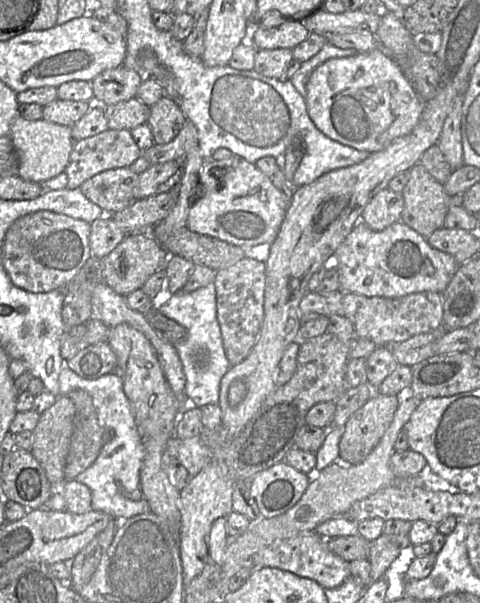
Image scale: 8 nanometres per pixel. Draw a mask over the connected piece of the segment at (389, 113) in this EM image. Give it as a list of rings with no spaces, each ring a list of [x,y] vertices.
[[[381,47],[326,60],[312,72],[306,87],[308,113],[318,129],[333,140],[369,153],[410,133],[424,107],[403,70]]]

